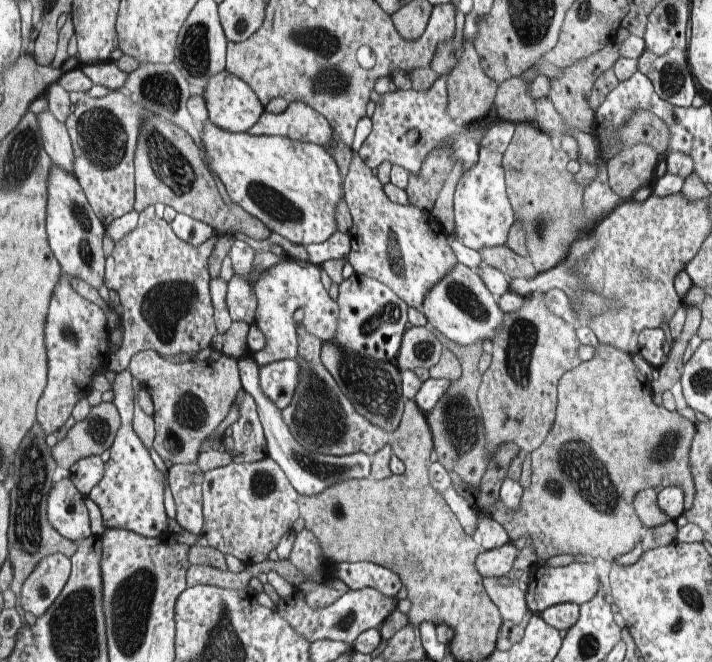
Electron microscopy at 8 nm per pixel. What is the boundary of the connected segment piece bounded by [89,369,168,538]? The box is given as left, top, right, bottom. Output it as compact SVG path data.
M126 369L113 378L114 399L121 415L121 429L110 449L110 458L105 463L105 477L98 482L89 497L100 509L104 526L108 530L129 530L148 538L160 537L168 529L168 517L164 510L164 474L156 468L150 454L132 428L134 412L133 375Z

